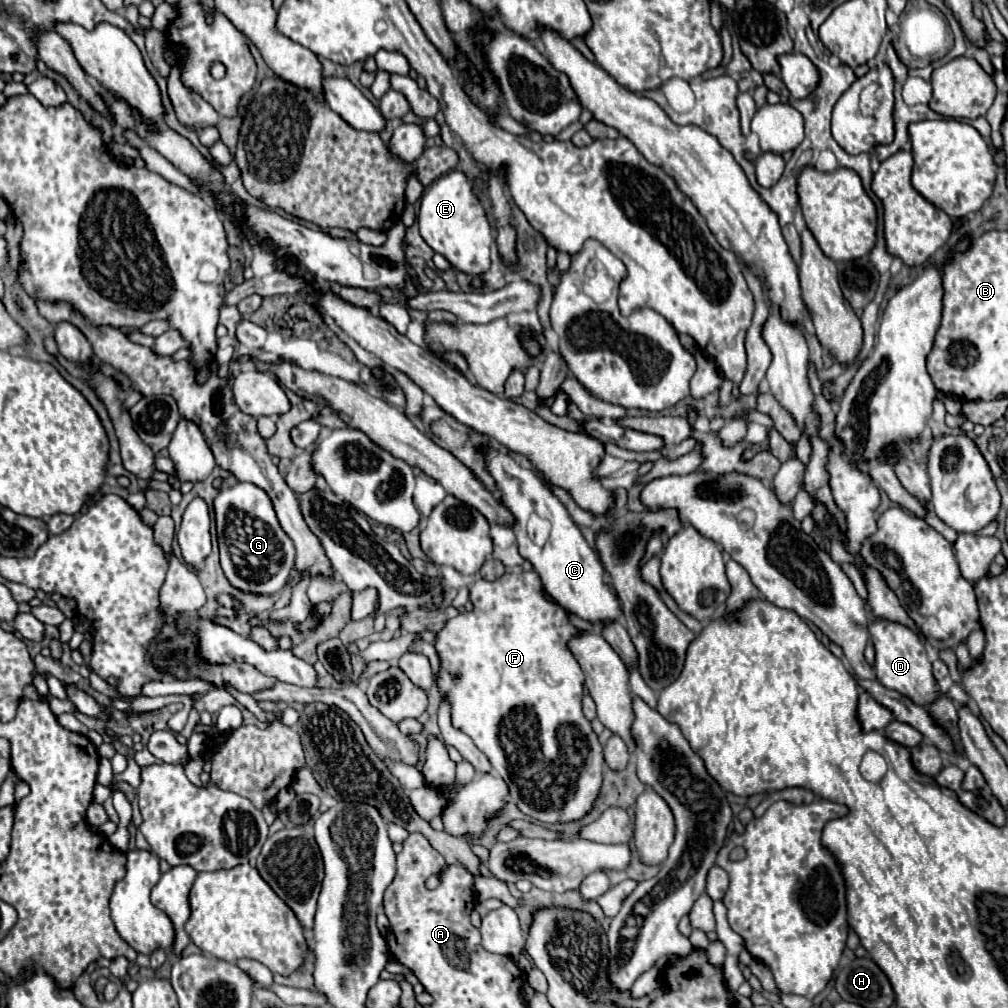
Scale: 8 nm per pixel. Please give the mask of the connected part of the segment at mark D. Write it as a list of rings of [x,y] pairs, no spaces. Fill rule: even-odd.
[[[877,618],[877,622],[869,624],[869,634],[871,634],[871,642],[875,646],[877,658],[875,658],[875,676],[877,680],[889,688],[899,692],[901,696],[913,700],[919,706],[927,706],[931,704],[931,700],[935,700],[935,696],[939,696],[939,684],[931,674],[931,662],[927,658],[927,650],[921,642],[921,638],[909,630],[903,624],[897,622],[887,622]]]

